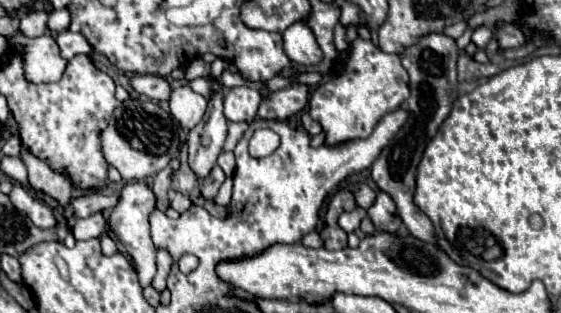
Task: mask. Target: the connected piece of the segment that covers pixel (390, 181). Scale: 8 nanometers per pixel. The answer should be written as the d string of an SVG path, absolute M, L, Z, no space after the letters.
M428 34L422 36L412 48L406 48L404 52L400 52L400 60L410 76L410 98L406 102L406 108L410 110L410 116L404 124L402 130L398 130L398 134L390 140L390 144L380 152L380 156L374 160L372 164L372 180L376 182L376 186L384 192L388 192L392 196L392 200L398 206L398 214L404 222L404 226L408 228L408 232L412 232L412 236L416 236L418 240L430 242L438 246L438 238L434 232L434 226L430 222L430 218L420 212L420 208L412 202L412 194L416 188L416 166L422 158L422 152L426 148L426 144L430 142L430 138L438 132L440 124L444 122L444 118L450 112L452 106L452 98L456 96L456 58L458 58L458 46L452 38L448 38L446 34Z

